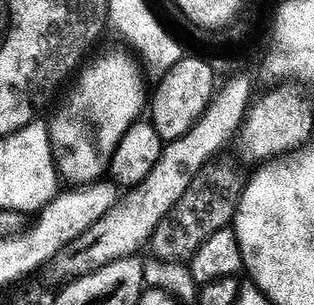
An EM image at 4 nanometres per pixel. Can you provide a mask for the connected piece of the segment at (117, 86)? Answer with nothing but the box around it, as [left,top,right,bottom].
[51,56,145,185]

